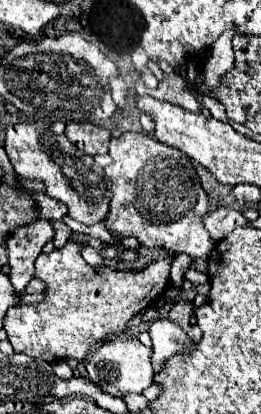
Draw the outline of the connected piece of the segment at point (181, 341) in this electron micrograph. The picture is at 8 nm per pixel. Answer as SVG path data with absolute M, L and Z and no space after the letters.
M167 318L155 320L149 326L149 336L153 340L151 364L153 364L155 372L161 370L161 364L165 364L165 360L169 360L177 352L185 352L193 346L193 340Z

